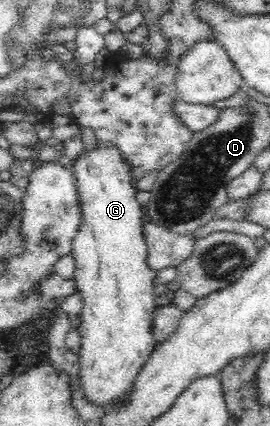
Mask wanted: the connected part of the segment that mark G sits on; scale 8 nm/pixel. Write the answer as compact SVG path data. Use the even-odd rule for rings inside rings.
M94 144L74 158L71 171L75 178L77 201L80 205L80 228L71 242L71 255L76 268L74 275L77 289L83 300L78 332L81 338L80 383L90 399L110 407L111 402L134 385L134 380L157 346L152 334L153 314L157 308L154 300L154 276L157 270L148 265L148 251L144 240L142 205L136 201L138 189L132 183L128 160L115 144Z

